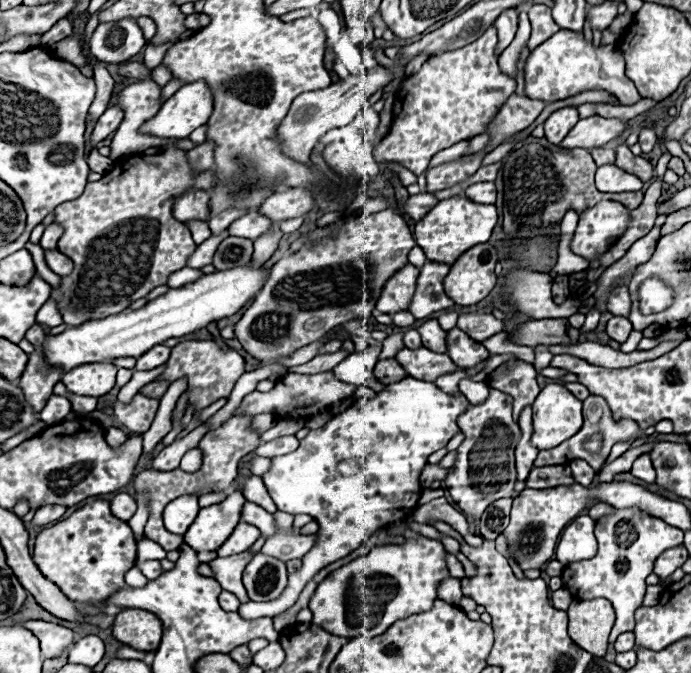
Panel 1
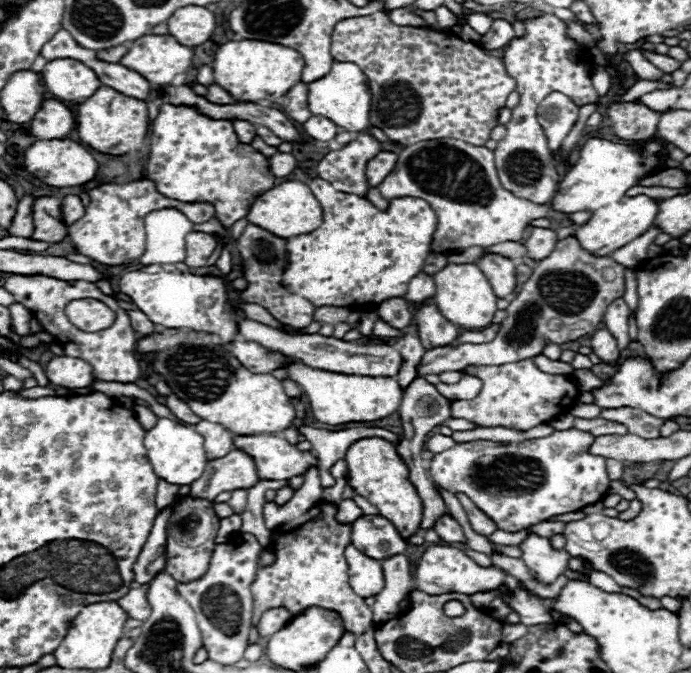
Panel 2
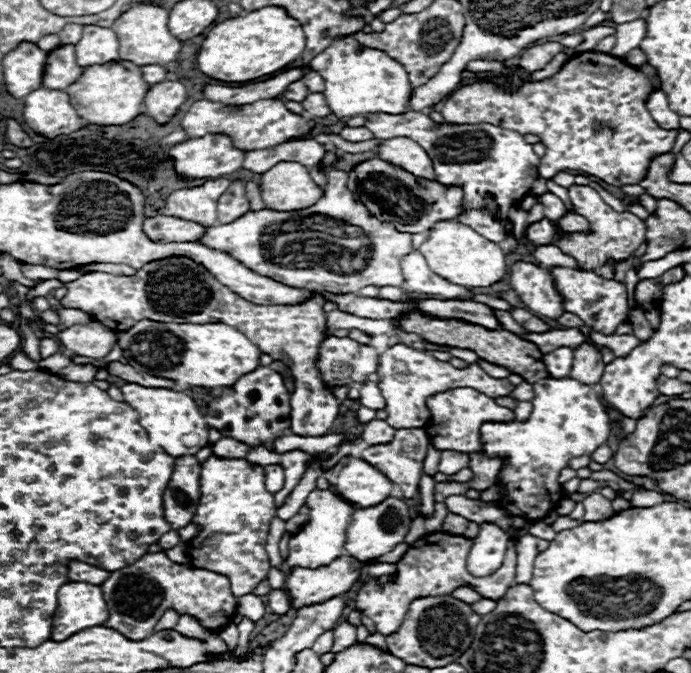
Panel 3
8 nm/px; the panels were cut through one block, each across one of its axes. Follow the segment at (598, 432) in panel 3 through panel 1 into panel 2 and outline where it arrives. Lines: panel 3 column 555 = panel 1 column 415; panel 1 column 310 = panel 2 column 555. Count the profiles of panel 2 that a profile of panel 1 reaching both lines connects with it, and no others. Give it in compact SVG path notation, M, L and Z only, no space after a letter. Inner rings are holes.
M578 428L554 430L546 438L524 442L472 440L436 454L428 472L440 488L452 494L464 492L500 530L518 532L606 496L610 488L606 458L588 452L592 442L594 436ZM530 534L522 542L522 560L540 582L554 582L568 566L570 554L556 550L550 544L550 538Z

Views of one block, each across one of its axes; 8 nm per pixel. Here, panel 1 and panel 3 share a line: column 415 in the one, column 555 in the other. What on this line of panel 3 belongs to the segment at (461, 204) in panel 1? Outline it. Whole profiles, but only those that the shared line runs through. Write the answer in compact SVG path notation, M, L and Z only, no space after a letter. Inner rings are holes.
M542 218L540 222L532 224L526 230L526 240L528 242L534 242L534 244L550 244L560 234L564 234L564 230L560 230L558 226L554 226L550 220Z

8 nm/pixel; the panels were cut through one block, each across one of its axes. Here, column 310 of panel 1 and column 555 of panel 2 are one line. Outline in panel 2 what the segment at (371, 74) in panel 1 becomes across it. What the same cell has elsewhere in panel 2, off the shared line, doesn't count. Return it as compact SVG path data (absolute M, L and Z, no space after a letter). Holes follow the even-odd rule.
M552 92L538 106L538 122L542 124L550 150L560 150L562 140L578 120L578 106L562 92Z

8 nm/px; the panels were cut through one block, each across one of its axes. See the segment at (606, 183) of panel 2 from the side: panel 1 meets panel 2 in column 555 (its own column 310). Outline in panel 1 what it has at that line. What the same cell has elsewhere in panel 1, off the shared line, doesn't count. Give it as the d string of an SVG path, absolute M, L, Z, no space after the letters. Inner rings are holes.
M290 188L286 192L276 192L264 200L260 206L260 214L270 218L272 222L282 222L290 218L304 216L312 208L312 194L304 188Z

